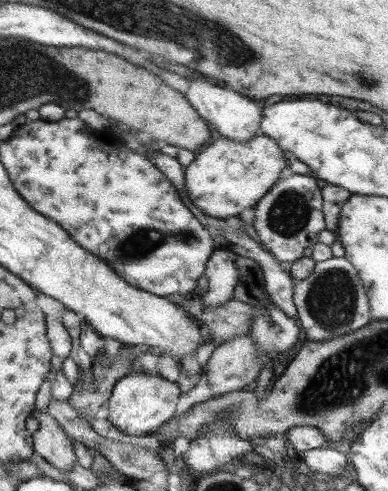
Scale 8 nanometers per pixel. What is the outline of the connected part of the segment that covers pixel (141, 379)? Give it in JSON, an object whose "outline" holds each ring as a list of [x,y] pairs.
{"outline":[[[130,372],[123,378],[117,379],[113,385],[110,397],[107,399],[107,422],[123,435],[152,434],[172,418],[179,396],[179,388],[175,382],[167,381],[161,375]]]}

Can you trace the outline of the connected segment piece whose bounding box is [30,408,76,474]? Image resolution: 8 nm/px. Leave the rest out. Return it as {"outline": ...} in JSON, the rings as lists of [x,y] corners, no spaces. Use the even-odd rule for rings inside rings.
{"outline":[[[34,408],[30,416],[37,422],[37,429],[32,433],[32,450],[66,474],[76,458],[70,445],[71,439],[51,415]]]}

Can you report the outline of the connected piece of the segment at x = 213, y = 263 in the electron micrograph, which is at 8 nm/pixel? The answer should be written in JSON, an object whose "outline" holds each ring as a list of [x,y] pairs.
{"outline":[[[225,247],[215,248],[209,254],[203,271],[208,282],[208,289],[201,296],[203,307],[212,309],[233,299],[233,290],[238,281],[234,256]]]}

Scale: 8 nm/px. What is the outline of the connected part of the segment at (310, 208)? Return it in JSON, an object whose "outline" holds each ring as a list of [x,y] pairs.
{"outline":[[[293,174],[275,183],[255,205],[252,226],[260,244],[282,265],[287,266],[303,257],[303,250],[317,242],[317,235],[325,229],[322,213],[322,194],[311,176]]]}

